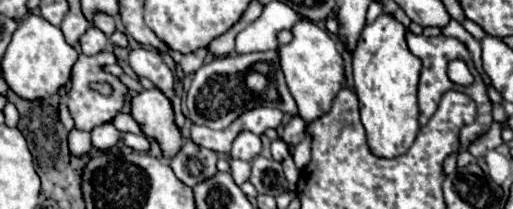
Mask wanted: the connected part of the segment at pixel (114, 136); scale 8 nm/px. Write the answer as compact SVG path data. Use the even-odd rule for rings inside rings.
M104 123L92 131L92 145L100 151L112 149L120 141L120 131L112 123Z

